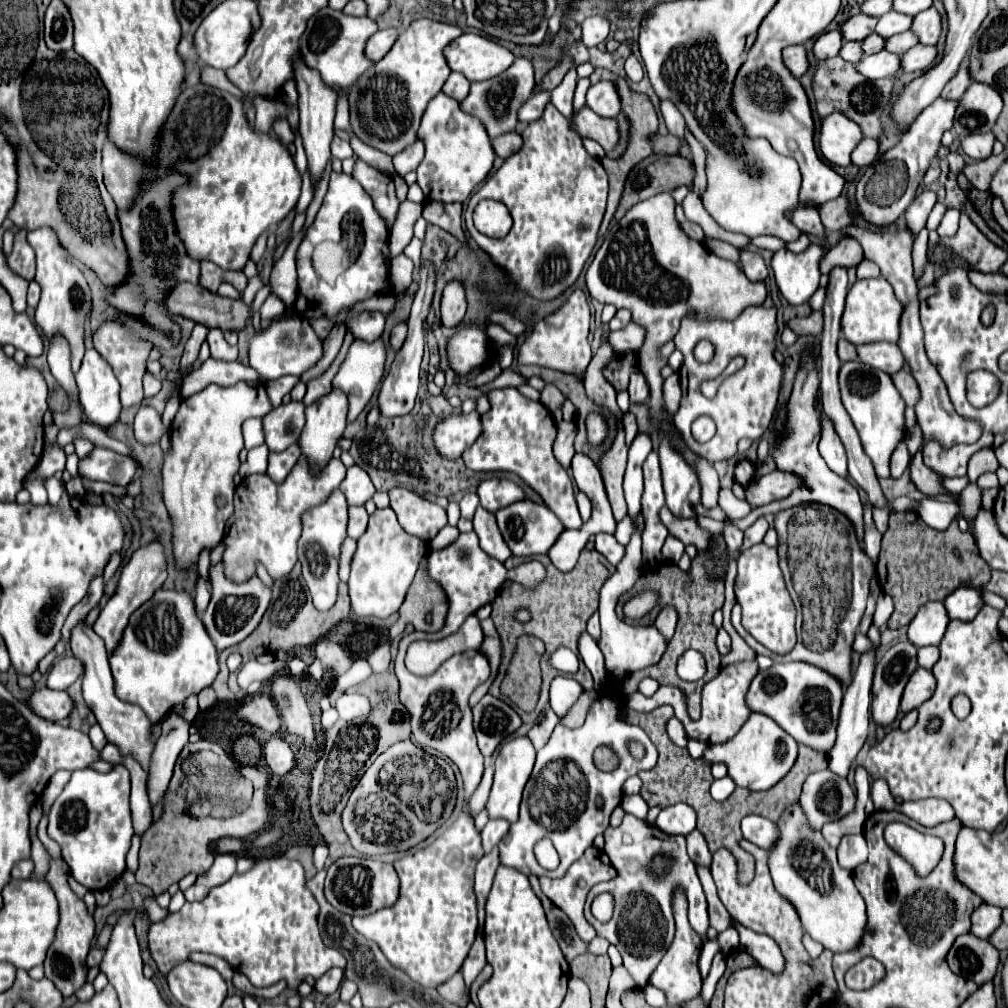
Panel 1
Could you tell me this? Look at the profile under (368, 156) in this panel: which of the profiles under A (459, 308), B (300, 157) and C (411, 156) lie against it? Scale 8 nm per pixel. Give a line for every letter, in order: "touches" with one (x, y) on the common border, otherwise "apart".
A: apart
B: apart
C: touches (393, 165)

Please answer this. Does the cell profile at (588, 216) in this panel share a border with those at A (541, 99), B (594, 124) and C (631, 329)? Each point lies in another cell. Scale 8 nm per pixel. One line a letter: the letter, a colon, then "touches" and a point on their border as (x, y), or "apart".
A: touches (539, 117)
B: touches (572, 130)
C: apart

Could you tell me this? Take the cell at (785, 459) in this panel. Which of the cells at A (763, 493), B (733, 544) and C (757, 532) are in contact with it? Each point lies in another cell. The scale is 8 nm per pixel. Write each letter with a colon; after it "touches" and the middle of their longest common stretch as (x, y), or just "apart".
A: touches (787, 495)
B: touches (735, 525)
C: touches (754, 522)

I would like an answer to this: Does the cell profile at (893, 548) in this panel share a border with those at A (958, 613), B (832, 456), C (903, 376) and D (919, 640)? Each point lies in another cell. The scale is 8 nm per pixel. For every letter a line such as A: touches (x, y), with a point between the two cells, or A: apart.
A: touches (959, 587)
B: apart
C: apart
D: touches (920, 607)

